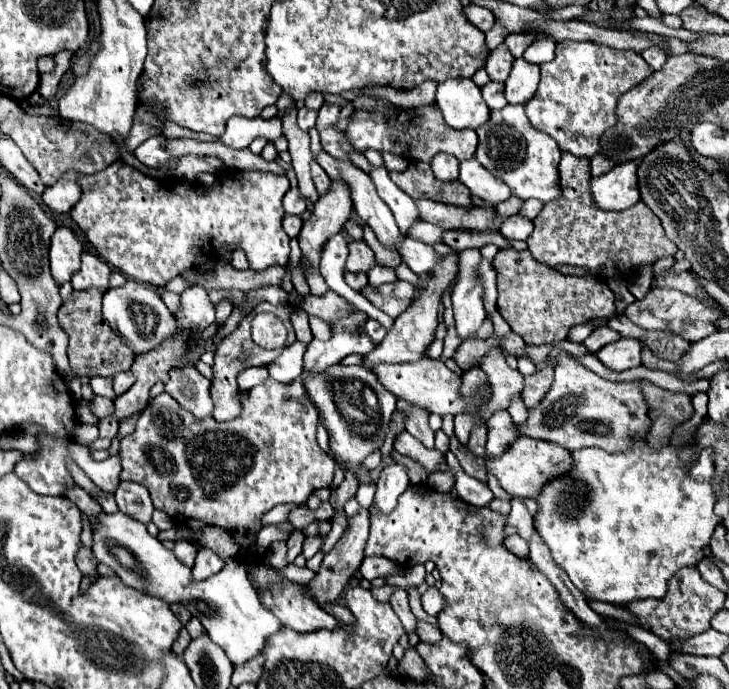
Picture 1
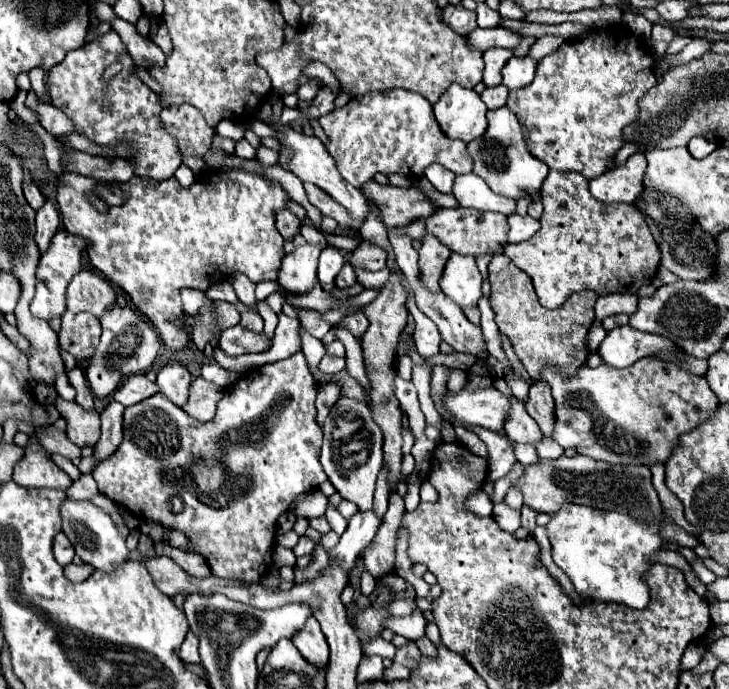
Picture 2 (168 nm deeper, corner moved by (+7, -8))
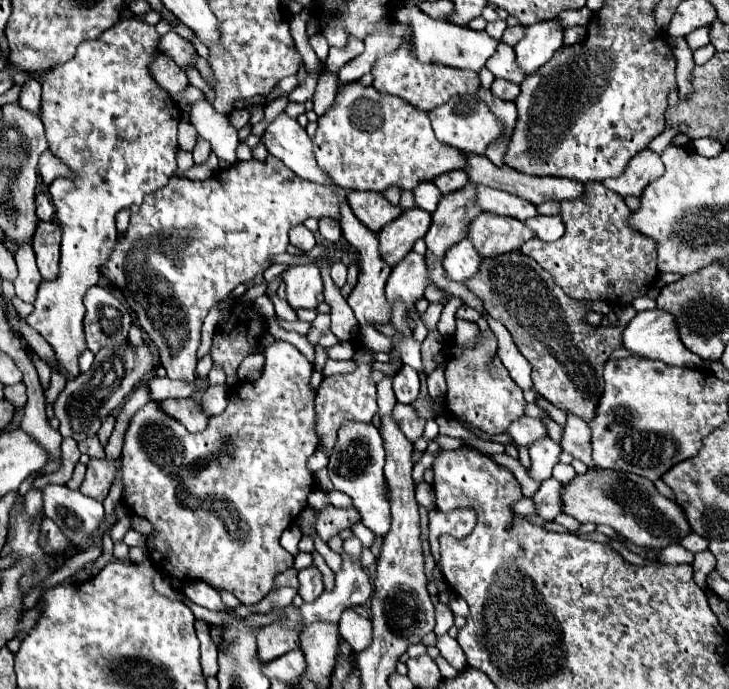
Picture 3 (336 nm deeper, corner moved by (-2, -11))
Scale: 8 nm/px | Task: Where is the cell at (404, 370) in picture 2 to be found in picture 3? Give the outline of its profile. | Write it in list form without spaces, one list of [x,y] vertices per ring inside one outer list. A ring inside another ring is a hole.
[[[403,365],[393,379],[393,391],[399,403],[413,403],[419,395],[419,375],[413,367]]]

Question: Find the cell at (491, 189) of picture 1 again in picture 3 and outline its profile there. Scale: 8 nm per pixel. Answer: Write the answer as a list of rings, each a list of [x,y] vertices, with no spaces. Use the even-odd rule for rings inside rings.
[[[479,183],[475,187],[477,187],[477,205],[487,213],[507,215],[507,217],[515,217],[519,221],[525,221],[525,219],[537,215],[535,205],[517,195],[485,187],[483,183]]]

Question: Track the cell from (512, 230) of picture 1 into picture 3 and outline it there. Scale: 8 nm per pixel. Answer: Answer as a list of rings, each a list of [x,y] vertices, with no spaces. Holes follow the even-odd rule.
[[[535,215],[535,217],[531,217],[531,219],[523,221],[523,223],[525,223],[525,225],[535,233],[535,237],[541,239],[541,241],[557,241],[557,239],[563,235],[563,231],[565,231],[563,221],[561,221],[559,215],[555,215],[555,217]]]

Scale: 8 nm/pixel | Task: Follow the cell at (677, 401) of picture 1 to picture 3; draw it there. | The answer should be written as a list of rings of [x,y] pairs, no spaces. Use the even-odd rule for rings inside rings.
[[[591,467],[585,475],[575,475],[567,485],[563,485],[559,495],[563,513],[575,517],[581,523],[609,525],[629,543],[639,547],[663,549],[667,545],[679,543],[691,531],[683,509],[663,497],[651,479],[643,479],[633,473]]]

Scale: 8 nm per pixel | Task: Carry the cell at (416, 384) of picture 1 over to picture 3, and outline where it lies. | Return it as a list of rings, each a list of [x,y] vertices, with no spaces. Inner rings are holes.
[[[521,417],[517,421],[513,421],[507,431],[505,431],[517,445],[531,445],[533,441],[541,439],[543,435],[547,435],[543,423],[539,419],[533,419],[533,417]]]

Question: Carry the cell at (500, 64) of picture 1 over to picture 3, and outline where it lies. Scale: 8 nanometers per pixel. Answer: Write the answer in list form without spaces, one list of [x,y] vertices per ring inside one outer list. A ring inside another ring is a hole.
[[[499,43],[497,51],[489,57],[487,65],[485,65],[497,79],[505,79],[505,81],[511,81],[511,83],[521,83],[525,73],[519,69],[517,61],[515,61],[515,51],[511,45],[505,45],[505,43]]]

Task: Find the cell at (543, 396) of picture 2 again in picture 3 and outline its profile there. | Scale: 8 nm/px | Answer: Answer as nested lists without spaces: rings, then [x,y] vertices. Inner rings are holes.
[[[567,415],[567,423],[563,425],[563,437],[561,437],[561,449],[565,453],[571,453],[575,459],[581,459],[589,467],[593,467],[591,459],[591,445],[589,445],[589,427],[587,423],[577,415]]]

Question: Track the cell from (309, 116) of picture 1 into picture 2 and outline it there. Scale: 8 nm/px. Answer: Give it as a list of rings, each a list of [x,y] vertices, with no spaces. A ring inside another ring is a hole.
[[[330,86],[320,88],[320,92],[318,92],[316,98],[312,100],[310,108],[302,110],[302,112],[304,112],[304,118],[308,118],[308,120],[310,120],[310,118],[320,118],[320,116],[332,112],[332,110],[334,110],[334,100],[336,100],[336,92],[334,92]]]

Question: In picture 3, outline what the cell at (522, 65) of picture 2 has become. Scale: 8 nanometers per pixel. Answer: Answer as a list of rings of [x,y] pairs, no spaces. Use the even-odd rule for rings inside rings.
[[[541,21],[529,25],[525,37],[515,45],[517,63],[525,75],[537,73],[557,49],[563,47],[563,31],[555,21]]]

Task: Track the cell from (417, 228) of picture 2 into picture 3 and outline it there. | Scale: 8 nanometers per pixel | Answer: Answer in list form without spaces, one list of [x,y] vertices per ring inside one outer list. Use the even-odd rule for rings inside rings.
[[[413,207],[407,209],[397,221],[383,227],[377,235],[381,259],[389,267],[395,267],[413,249],[415,241],[427,233],[427,221],[431,221],[431,213]]]

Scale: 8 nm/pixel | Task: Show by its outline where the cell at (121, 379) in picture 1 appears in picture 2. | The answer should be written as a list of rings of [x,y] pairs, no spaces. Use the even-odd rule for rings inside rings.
[[[136,374],[136,376],[128,376],[124,380],[124,384],[114,392],[114,400],[124,406],[132,406],[158,392],[160,392],[160,388],[156,382],[150,382],[144,374]]]

